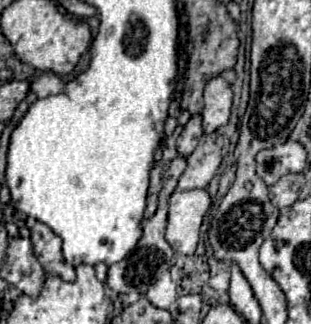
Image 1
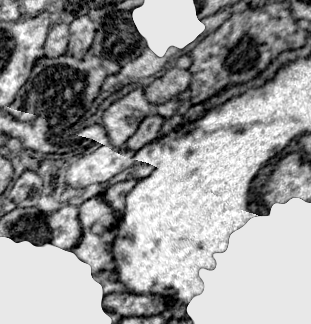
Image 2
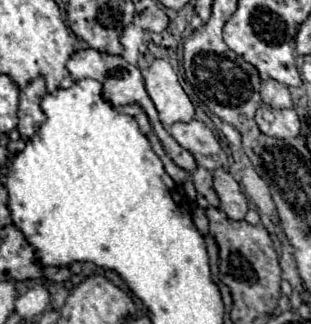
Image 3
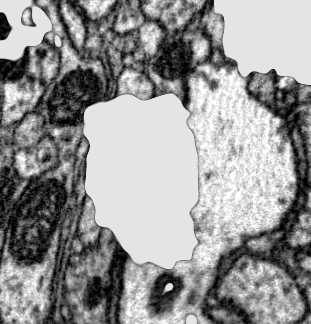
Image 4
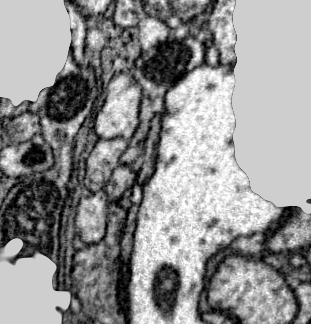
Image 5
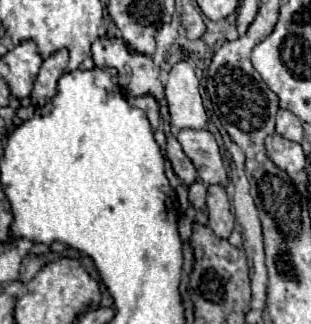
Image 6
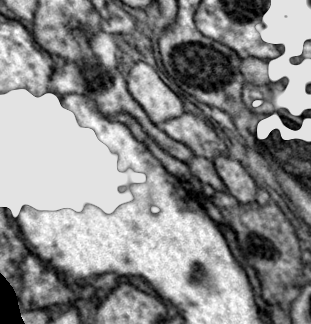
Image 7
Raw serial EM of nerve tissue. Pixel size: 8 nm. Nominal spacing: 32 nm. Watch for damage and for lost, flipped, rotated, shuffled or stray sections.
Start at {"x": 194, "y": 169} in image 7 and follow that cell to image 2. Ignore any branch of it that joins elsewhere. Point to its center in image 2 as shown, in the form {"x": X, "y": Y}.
{"x": 165, "y": 110}

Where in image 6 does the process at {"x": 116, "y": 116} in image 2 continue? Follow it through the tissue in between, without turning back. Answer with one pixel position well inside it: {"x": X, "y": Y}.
{"x": 199, "y": 145}

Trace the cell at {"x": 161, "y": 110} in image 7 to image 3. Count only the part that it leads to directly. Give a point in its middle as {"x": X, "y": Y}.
{"x": 174, "y": 107}

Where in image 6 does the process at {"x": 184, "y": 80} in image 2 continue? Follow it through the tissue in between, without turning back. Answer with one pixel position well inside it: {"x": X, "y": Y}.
{"x": 220, "y": 218}

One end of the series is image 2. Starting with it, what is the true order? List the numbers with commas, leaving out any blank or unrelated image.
2, 6, 3, 7, 4, 1, 5

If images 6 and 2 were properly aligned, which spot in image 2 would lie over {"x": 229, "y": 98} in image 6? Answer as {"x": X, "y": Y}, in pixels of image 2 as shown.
{"x": 55, "y": 112}

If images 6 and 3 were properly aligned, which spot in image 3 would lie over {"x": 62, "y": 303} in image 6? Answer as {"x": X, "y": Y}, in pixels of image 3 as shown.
{"x": 100, "y": 322}

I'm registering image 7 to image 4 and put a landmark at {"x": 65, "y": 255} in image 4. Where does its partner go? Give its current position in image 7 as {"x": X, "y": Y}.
{"x": 279, "y": 203}

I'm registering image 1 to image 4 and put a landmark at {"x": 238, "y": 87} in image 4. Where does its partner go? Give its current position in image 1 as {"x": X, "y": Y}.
{"x": 75, "y": 239}

